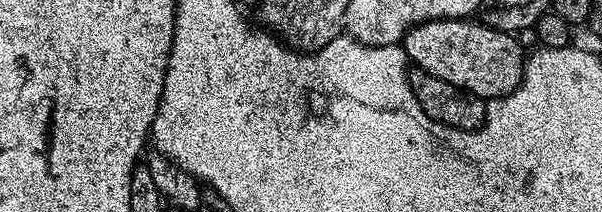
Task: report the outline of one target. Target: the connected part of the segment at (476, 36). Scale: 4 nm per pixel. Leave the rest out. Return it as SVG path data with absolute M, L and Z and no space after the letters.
M437 18L413 26L400 45L407 59L425 74L448 80L456 88L466 90L483 100L503 98L522 83L527 55L515 35L492 28L485 21L465 18Z

